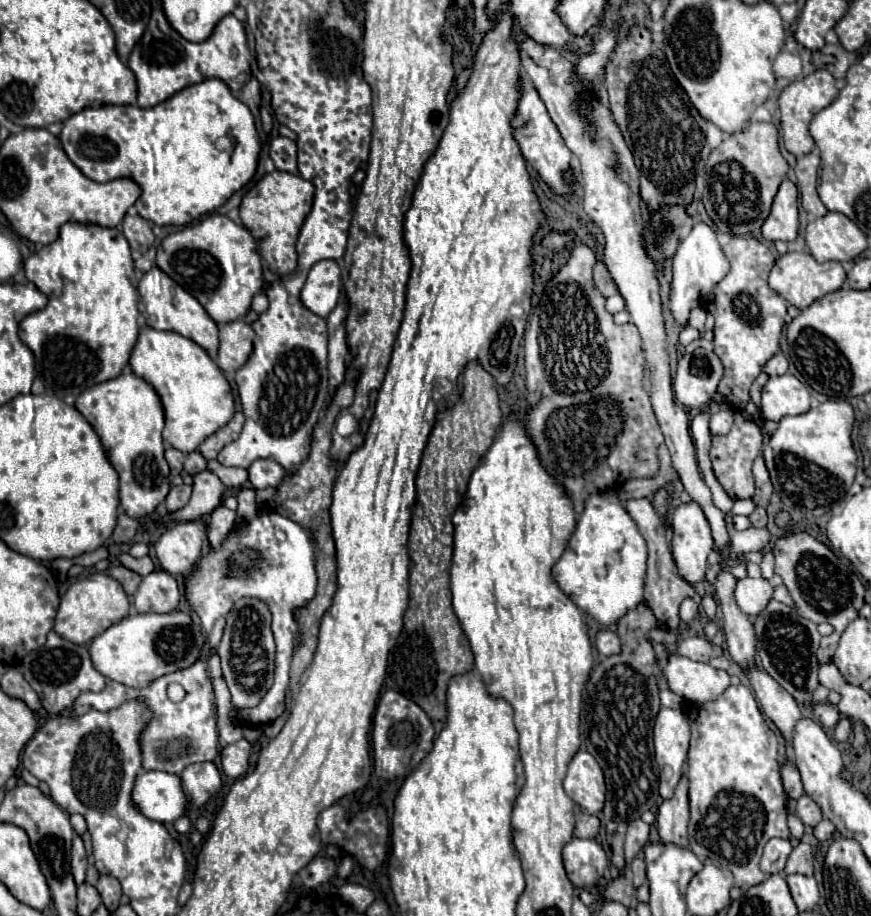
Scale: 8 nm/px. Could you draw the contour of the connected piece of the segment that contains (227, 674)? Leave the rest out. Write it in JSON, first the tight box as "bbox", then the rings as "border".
{"bbox":[218,597,276,709],"border":[[[242,597],[234,603],[226,617],[222,641],[218,645],[222,659],[222,673],[228,683],[232,705],[236,709],[252,709],[268,693],[274,683],[276,669],[276,643],[272,635],[272,613],[262,599]]]}

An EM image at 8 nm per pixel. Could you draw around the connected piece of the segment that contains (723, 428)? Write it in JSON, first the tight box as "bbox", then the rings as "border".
{"bbox":[710,411,734,435],"border":[[[718,411],[718,413],[714,413],[712,419],[710,419],[710,431],[712,431],[712,435],[716,435],[716,433],[724,435],[726,431],[730,431],[732,421],[734,421],[734,417],[732,417],[732,413],[728,413],[728,411]]]}

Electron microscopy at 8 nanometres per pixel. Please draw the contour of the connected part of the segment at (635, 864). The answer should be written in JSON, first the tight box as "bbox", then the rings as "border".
{"bbox":[630,857,646,887],"border":[[[634,857],[632,863],[630,863],[630,869],[632,869],[634,885],[640,887],[646,881],[646,861],[642,857]]]}

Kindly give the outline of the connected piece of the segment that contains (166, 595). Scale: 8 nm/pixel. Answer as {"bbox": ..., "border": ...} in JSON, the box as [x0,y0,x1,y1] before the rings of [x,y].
{"bbox":[134,569,180,613],"border":[[[156,569],[146,575],[134,595],[134,605],[138,613],[172,613],[180,601],[180,591],[176,579]]]}

